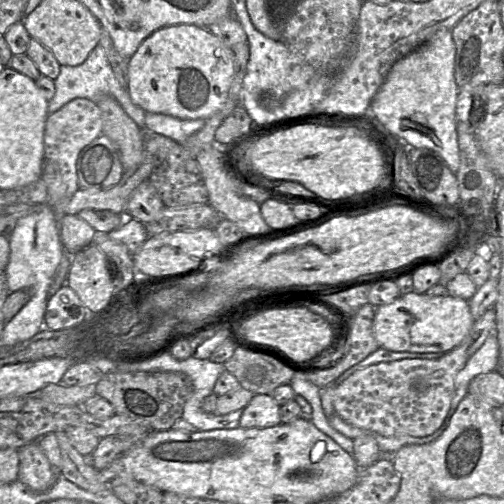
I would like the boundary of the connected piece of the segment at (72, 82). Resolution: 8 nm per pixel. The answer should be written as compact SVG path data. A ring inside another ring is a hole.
M99 44L92 50L87 59L78 66L60 66L59 75L54 79L55 94L48 102L48 113L54 113L63 105L76 98L87 98L97 101L102 96L110 95L122 106L126 114L142 129L147 112L135 105L127 89L116 79L105 52Z

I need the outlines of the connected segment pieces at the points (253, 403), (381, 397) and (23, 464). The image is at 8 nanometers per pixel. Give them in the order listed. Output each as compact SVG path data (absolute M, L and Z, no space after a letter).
M255 394L242 409L241 428L269 428L281 424L280 405L272 395Z
M494 306L475 320L464 341L438 359L402 359L358 370L335 389L334 408L349 424L385 437L432 435L443 424L455 395L457 374L496 330Z
M37 441L21 447L18 453L19 481L33 492L44 492L55 484L60 474L51 465Z

